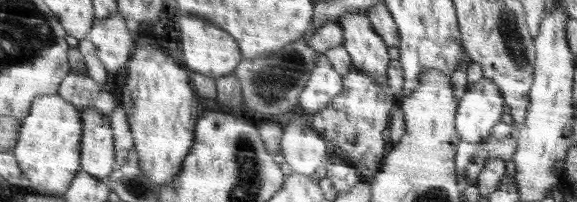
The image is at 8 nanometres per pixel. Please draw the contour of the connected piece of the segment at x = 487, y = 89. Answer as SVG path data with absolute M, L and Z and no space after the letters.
M482 79L476 85L469 85L462 99L457 103L457 132L462 142L482 142L490 135L492 128L501 121L503 116L504 99L500 95L500 89L494 81Z

